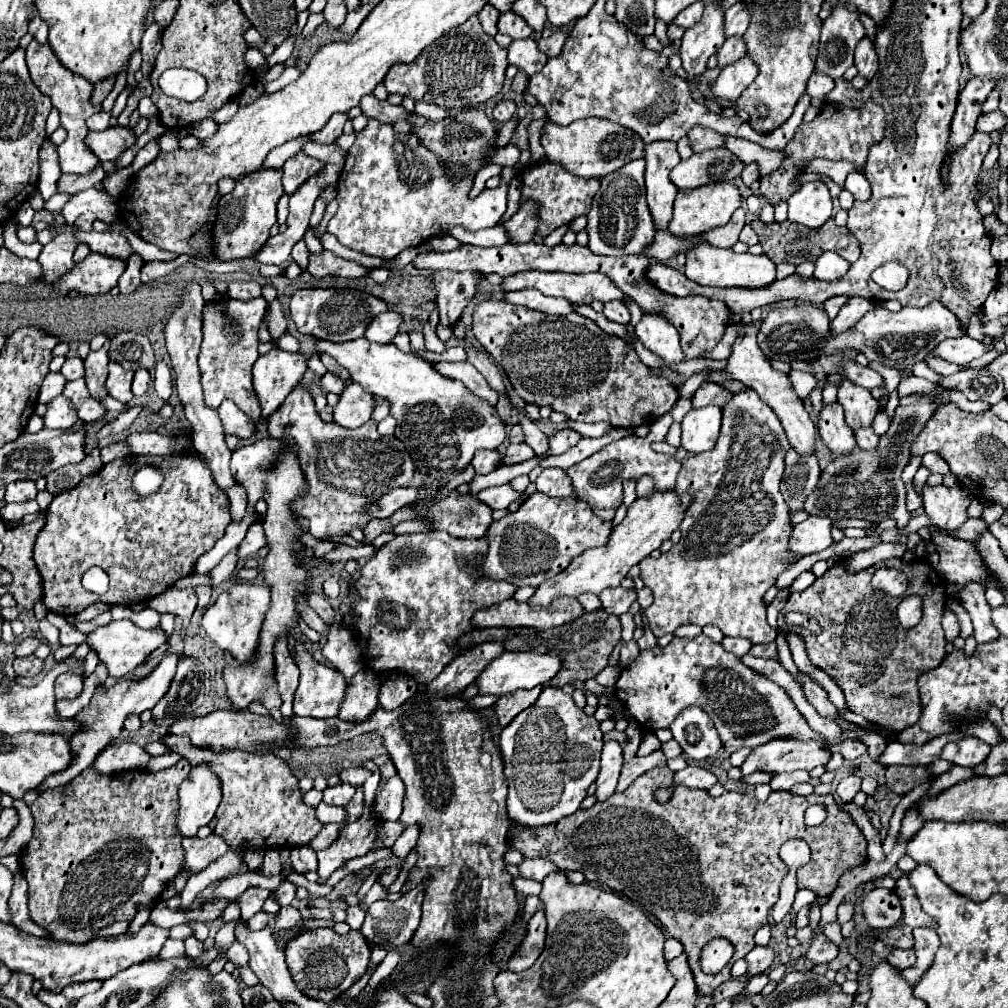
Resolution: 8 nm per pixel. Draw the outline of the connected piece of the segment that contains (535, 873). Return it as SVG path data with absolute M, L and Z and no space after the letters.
M523 859L517 867L519 867L521 877L535 879L535 881L543 881L545 875L549 875L551 871L557 869L557 867L553 867L553 863L549 863L545 859Z

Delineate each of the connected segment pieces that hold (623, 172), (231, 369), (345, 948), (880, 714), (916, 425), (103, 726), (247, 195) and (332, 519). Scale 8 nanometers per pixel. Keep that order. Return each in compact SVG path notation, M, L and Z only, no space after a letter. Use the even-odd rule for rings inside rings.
M637 159L601 179L601 189L593 199L593 207L587 213L589 249L599 255L645 255L649 245L655 241L655 221L647 207L645 183L643 183L645 161Z
M263 297L253 301L229 299L223 305L209 305L203 311L203 343L199 353L201 385L203 385L205 405L217 408L223 400L231 399L253 423L261 419L261 405L253 391L251 374L253 361L257 359L257 329L261 317L267 309Z
M327 929L327 933L331 933L329 947L317 949L317 931L305 931L291 939L285 947L285 961L299 991L323 1003L331 1003L341 993L345 993L367 971L371 961L371 945L361 935L361 931L351 929L347 935L337 935Z
M892 558L850 575L845 561L839 561L825 575L815 579L811 587L791 593L787 605L779 613L779 627L785 631L793 629L803 639L811 663L833 677L833 681L843 689L851 711L897 733L911 727L911 723L917 723L917 715L921 715L917 671L937 667L937 663L941 663L941 659L947 655L947 639L941 629L945 599L945 581L941 581L929 563L903 563L900 558ZM883 565L899 569L909 577L907 591L921 591L923 617L913 629L901 629L897 621L895 607L901 599L887 597L869 585L873 571ZM789 611L815 617L821 627L819 633L815 635L805 627L789 627L785 623L785 615Z
M925 393L909 395L899 401L899 407L895 411L895 417L891 421L889 431L881 437L877 451L873 455L855 449L849 455L835 457L833 463L829 463L821 473L821 483L817 491L807 499L805 511L815 515L831 517L833 521L839 521L841 517L855 517L855 519L867 519L869 523L879 523L883 519L895 519L897 527L905 527L909 521L909 511L905 507L905 483L901 481L901 469L909 461L909 443L913 435L923 427L925 419L933 415L933 403L945 403L947 399L937 399Z
M167 653L165 659L143 679L123 679L111 687L97 687L89 707L85 707L81 713L77 713L77 719L81 719L81 723L85 723L85 735L75 735L75 739L69 741L73 751L77 751L77 763L73 763L73 767L69 767L69 771L63 771L61 775L53 775L53 779L49 779L49 783L45 783L45 787L41 787L41 789L53 789L53 787L69 783L73 777L77 777L83 769L87 769L95 761L95 757L99 755L99 751L105 749L105 745L109 745L115 737L119 737L127 715L131 715L131 713L139 715L145 709L153 709L157 705L157 701L167 693L173 677L175 677L179 659L181 659L181 655Z
M277 169L255 171L243 177L243 181L239 181L235 189L229 195L223 195L217 203L217 215L211 225L211 241L213 241L211 257L217 261L233 261L237 257L257 255L257 251L261 251L261 247L269 239L269 229L277 223L275 209L281 195L283 195L281 171Z
M299 383L285 403L269 417L269 435L297 443L301 467L309 483L305 499L297 499L293 509L309 519L313 537L343 537L355 527L363 529L373 517L369 507L397 487L407 487L415 467L411 455L395 435L379 435L377 421L369 419L357 429L345 429L337 423L325 423L315 411L311 395Z

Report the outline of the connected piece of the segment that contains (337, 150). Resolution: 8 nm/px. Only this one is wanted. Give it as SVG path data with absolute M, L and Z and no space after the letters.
M307 141L301 151L311 155L311 157L317 157L319 161L329 161L329 163L335 163L339 167L343 167L345 157L347 157L347 151L341 149L337 143L333 143L333 145L315 145L315 143Z

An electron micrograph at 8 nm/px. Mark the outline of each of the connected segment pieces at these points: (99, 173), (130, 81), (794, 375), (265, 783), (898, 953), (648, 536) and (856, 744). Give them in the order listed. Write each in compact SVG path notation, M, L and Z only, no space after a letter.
M101 161L97 163L97 167L91 171L91 173L85 173L85 175L63 175L57 183L57 191L65 191L65 193L79 193L83 189L89 189L89 187L95 187L101 183L101 179L105 177L105 171L103 171L103 165Z
M136 51L131 57L128 65L127 85L131 89L131 93L137 89L137 81L135 81L135 73L140 69L142 63L141 51Z
M791 370L788 377L792 382L794 391L801 399L808 397L810 392L817 385L817 379L812 374L807 372Z
M167 737L163 741L171 751L181 753L191 765L209 763L217 771L223 789L223 801L217 809L215 833L221 835L233 849L269 849L269 847L295 847L309 843L323 823L315 817L315 807L303 803L299 779L291 773L289 765L275 755L253 755L247 751L221 751L213 755L199 749L185 737Z
M891 949L887 953L887 961L897 969L905 969L915 963L915 951L913 949Z
M655 491L653 497L647 501L637 499L629 507L625 519L617 527L613 527L607 545L583 551L579 557L573 559L573 563L565 571L561 571L553 579L541 583L541 587L537 587L537 591L531 595L531 599L527 603L535 609L543 609L543 607L547 609L559 597L577 599L583 593L599 595L607 587L617 587L633 565L641 563L641 559L645 559L653 549L659 549L661 543L671 537L671 533L679 527L683 509L687 505L689 505L689 499L687 497L677 499L673 491L669 491L665 495Z
M847 739L847 741L839 743L839 745L827 745L827 747L829 747L829 751L833 751L833 753L835 753L835 751L841 751L845 759L855 759L855 757L867 753L867 745L865 745L863 741L857 741L857 739Z

